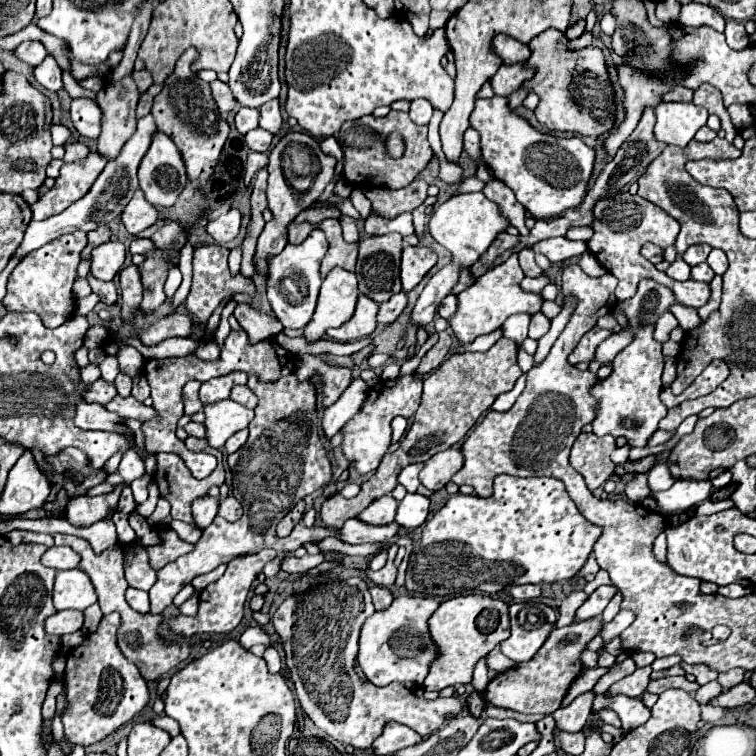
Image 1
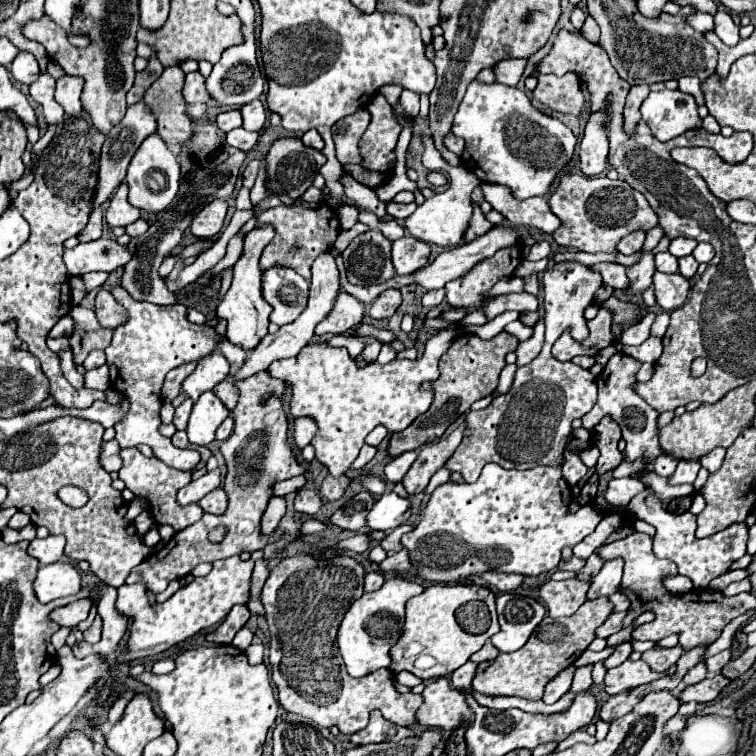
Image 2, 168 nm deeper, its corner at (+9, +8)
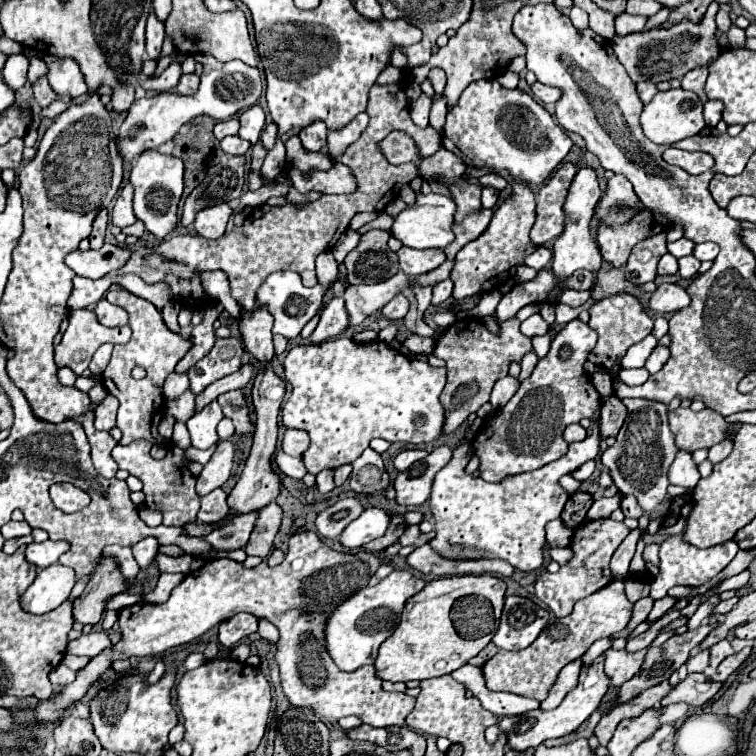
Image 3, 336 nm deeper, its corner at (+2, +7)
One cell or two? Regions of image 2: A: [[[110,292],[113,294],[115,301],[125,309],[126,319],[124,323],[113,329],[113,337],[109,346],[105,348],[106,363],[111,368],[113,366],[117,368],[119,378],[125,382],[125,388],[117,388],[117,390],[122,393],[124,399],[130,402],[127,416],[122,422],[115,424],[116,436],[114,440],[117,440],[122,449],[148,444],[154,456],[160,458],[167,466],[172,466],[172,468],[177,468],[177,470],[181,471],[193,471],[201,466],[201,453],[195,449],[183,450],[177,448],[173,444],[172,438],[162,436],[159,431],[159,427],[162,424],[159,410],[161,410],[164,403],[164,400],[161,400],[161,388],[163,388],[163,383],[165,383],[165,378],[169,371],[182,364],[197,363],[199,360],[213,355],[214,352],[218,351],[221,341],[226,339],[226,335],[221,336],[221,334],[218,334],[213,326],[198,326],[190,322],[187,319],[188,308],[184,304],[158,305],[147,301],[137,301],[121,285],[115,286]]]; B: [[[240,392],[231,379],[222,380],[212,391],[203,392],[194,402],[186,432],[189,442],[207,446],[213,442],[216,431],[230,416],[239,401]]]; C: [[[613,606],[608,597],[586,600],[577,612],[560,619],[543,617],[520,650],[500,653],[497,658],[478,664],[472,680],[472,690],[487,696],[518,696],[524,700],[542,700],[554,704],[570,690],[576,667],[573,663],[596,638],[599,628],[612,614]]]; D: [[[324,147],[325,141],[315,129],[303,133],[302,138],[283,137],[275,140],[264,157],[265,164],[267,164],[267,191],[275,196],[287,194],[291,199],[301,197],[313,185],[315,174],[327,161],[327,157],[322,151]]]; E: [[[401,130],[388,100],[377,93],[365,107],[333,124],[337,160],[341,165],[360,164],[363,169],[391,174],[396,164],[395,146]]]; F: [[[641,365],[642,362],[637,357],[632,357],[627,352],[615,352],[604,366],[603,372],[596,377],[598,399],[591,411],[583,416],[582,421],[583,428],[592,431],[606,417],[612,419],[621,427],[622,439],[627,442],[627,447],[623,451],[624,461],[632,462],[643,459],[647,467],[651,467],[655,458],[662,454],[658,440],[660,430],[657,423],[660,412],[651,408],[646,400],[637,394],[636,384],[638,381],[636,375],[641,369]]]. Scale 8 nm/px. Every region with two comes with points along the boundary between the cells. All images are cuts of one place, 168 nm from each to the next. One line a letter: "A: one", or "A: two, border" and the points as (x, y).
A: one
B: two, border (213, 391), (222, 402), (231, 411)
C: two, border (572, 665), (562, 669), (544, 687), (542, 699)
D: two, border (299, 139), (306, 145), (321, 151)
E: two, border (365, 106), (370, 114), (370, 121), (358, 140), (359, 153), (362, 158), (361, 164)
F: one

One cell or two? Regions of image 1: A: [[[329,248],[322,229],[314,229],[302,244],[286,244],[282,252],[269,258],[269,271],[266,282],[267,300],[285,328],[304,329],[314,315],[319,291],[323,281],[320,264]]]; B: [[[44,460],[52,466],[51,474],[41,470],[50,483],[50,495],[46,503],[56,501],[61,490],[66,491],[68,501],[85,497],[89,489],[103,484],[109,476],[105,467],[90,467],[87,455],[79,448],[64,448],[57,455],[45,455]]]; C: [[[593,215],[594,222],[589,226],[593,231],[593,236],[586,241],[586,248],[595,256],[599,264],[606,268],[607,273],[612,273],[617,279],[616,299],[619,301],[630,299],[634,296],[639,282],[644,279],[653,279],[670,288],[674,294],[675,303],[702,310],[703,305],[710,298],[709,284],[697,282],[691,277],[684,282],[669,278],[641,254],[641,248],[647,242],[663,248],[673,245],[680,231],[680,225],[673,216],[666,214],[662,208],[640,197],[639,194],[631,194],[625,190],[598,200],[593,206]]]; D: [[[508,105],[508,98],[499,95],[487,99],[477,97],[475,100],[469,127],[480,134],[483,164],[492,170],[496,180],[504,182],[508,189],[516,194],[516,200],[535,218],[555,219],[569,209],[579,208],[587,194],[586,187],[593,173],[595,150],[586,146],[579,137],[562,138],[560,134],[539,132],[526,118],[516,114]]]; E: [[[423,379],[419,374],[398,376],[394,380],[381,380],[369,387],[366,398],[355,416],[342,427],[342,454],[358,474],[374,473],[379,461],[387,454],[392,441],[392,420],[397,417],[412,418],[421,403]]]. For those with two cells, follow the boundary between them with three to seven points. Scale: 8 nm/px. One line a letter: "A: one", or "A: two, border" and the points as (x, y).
A: one
B: one
C: one
D: one
E: one

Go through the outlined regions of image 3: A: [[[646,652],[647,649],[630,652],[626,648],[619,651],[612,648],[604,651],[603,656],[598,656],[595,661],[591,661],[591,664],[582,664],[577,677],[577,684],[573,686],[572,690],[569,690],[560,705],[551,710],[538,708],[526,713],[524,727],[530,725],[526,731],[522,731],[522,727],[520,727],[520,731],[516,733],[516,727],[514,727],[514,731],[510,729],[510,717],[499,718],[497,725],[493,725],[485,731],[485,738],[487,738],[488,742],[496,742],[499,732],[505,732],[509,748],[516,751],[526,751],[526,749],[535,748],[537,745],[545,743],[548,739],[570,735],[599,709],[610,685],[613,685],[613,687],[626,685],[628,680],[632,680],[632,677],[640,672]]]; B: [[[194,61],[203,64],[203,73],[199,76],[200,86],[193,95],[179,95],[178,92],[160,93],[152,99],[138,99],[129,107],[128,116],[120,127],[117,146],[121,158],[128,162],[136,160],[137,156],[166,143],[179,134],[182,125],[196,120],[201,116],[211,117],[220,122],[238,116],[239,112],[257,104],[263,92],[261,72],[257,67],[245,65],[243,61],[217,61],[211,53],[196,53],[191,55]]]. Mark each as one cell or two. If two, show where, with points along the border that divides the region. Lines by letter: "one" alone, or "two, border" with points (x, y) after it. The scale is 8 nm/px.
A: two, border (603, 655), (605, 658), (603, 661), (604, 671), (611, 684)
B: one

